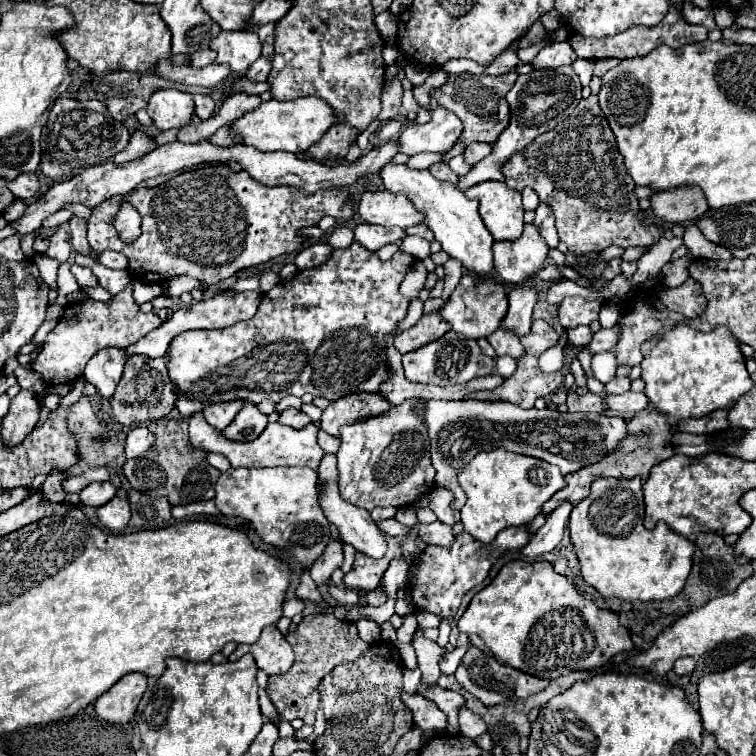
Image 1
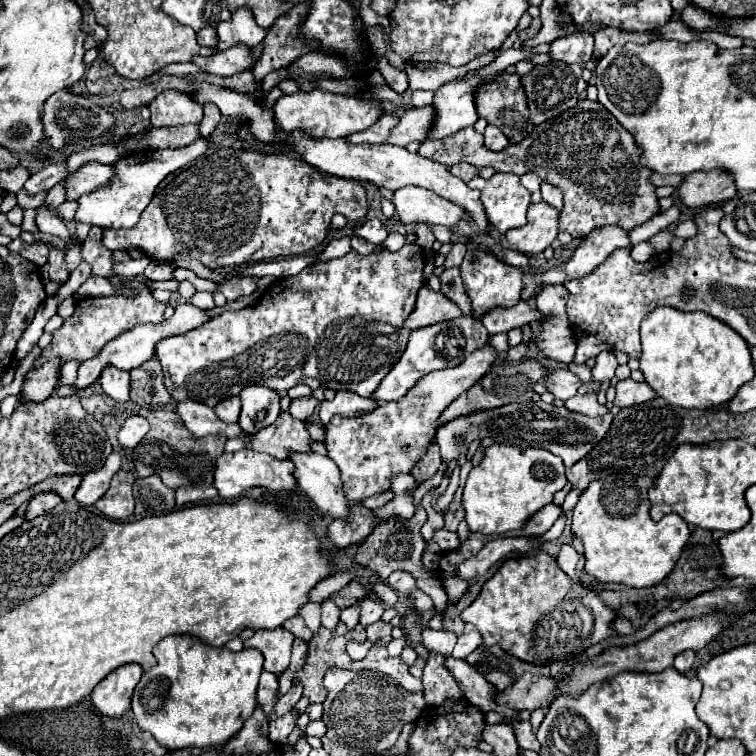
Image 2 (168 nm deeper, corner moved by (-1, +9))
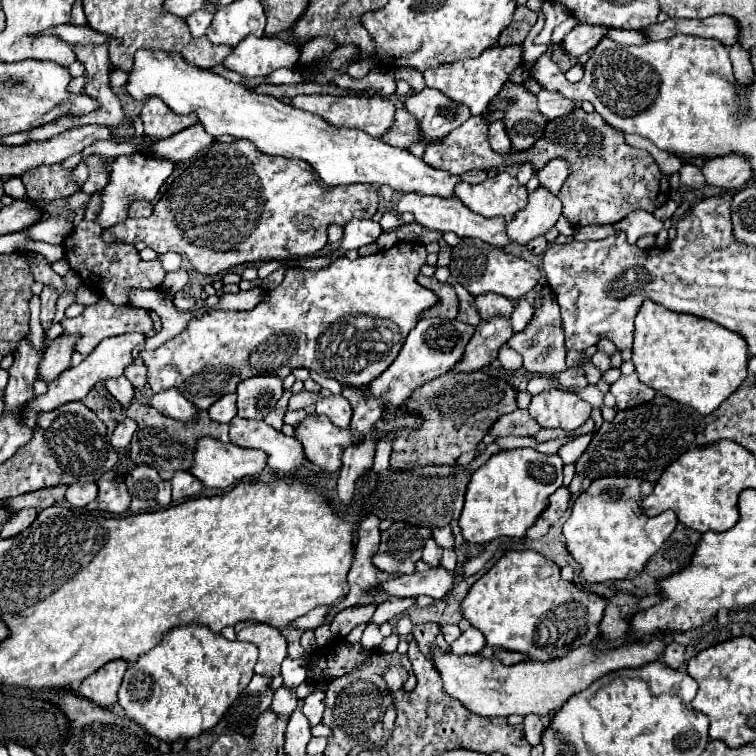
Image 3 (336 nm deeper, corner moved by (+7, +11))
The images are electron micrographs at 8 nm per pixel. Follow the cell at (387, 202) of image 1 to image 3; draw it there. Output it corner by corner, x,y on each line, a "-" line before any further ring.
408,193
398,201
398,213
414,213
416,215
416,223
420,223
426,229
436,229
436,231
452,231
458,237
478,237
490,245
496,247
506,247
512,243
512,239
506,233
506,219
504,217
482,217
476,215
474,211
470,211
458,197
434,197
434,195
416,195
416,193

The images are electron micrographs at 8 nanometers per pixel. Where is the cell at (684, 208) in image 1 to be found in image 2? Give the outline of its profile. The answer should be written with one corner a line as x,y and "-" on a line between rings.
696,171
692,175
684,175
676,193
686,207
694,209
732,199
736,195
736,187
732,177
724,171

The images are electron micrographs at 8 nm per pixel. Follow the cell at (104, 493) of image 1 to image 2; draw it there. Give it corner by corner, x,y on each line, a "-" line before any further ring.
112,453
108,455
108,459
104,461
104,465
96,471
90,471
88,475
84,475
74,499
80,503
80,505
94,505
104,493
106,489
110,487
110,479
112,475
120,469
120,455
118,453

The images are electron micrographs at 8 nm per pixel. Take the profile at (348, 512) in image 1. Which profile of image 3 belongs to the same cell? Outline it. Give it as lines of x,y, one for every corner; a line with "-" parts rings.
234,417
230,421
230,441
240,447
262,449
268,455
268,467
284,473
300,469
306,457
296,437
286,437
264,421

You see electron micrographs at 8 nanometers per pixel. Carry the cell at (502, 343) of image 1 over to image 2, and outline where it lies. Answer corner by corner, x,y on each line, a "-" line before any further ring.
520,301
514,307
494,309
486,313
482,317
482,325
488,329
490,335
494,335
494,333
508,333
514,327
520,327
530,321
541,321
544,318
545,316
538,309
532,309
526,301

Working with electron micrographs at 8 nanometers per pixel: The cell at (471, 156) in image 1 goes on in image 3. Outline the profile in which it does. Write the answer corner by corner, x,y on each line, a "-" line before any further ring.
504,121
490,123
488,141
490,141
490,145
492,145
492,149
496,153
510,153
512,151
512,143
510,143
510,137
508,137
508,133
504,129

